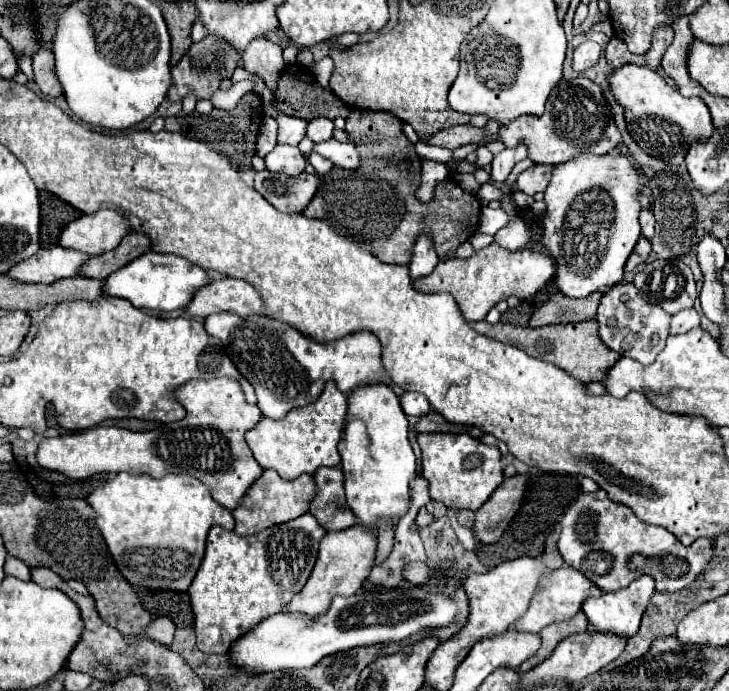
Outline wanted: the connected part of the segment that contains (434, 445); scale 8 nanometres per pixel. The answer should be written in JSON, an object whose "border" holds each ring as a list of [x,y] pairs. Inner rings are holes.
{"border":[[[419,433],[417,443],[423,453],[423,477],[429,481],[431,499],[456,510],[476,511],[503,481],[501,453],[469,435]]]}

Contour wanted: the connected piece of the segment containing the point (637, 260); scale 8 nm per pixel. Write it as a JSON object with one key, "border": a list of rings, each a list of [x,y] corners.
{"border":[[[641,237],[641,239],[637,241],[637,245],[635,245],[635,249],[633,249],[627,265],[625,265],[625,271],[633,271],[637,265],[645,263],[647,257],[649,257],[649,253],[651,253],[651,243],[649,243],[645,237]]]}

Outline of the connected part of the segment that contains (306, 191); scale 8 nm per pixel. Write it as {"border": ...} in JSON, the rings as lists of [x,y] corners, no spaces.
{"border":[[[259,171],[255,175],[255,189],[281,213],[301,213],[319,189],[319,177],[299,173],[297,177]]]}

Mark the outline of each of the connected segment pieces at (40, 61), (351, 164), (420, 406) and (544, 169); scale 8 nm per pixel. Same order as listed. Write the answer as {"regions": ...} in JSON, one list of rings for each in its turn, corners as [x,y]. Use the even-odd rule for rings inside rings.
{"regions":[[[[41,47],[33,55],[33,71],[35,71],[35,83],[39,85],[43,95],[49,95],[49,97],[61,95],[61,85],[55,77],[55,59],[51,49]]],[[[329,139],[329,141],[317,143],[313,151],[331,159],[337,167],[343,167],[343,169],[357,169],[361,165],[361,157],[357,153],[357,147],[351,143],[339,143],[335,139]]],[[[407,391],[399,401],[401,401],[401,407],[403,407],[405,415],[423,417],[423,415],[431,409],[427,397],[423,397],[423,395],[419,395],[419,393],[413,393],[413,391]]],[[[533,165],[531,169],[523,171],[517,181],[515,181],[515,189],[527,195],[535,195],[539,191],[545,191],[545,187],[549,185],[551,179],[551,165]]]]}

